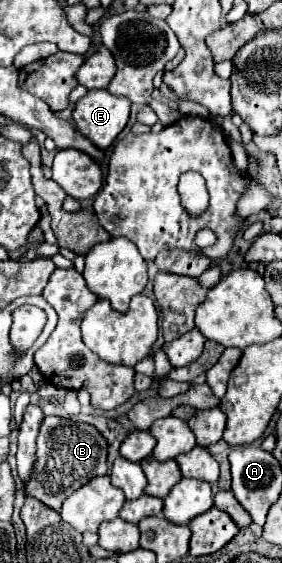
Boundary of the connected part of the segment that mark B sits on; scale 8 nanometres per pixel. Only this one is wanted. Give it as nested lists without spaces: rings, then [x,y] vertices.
[[[45,417],[41,433],[37,439],[37,459],[33,473],[25,483],[25,495],[39,499],[43,505],[61,511],[63,501],[91,479],[107,473],[107,441],[105,437],[89,423],[63,419],[63,417]]]

